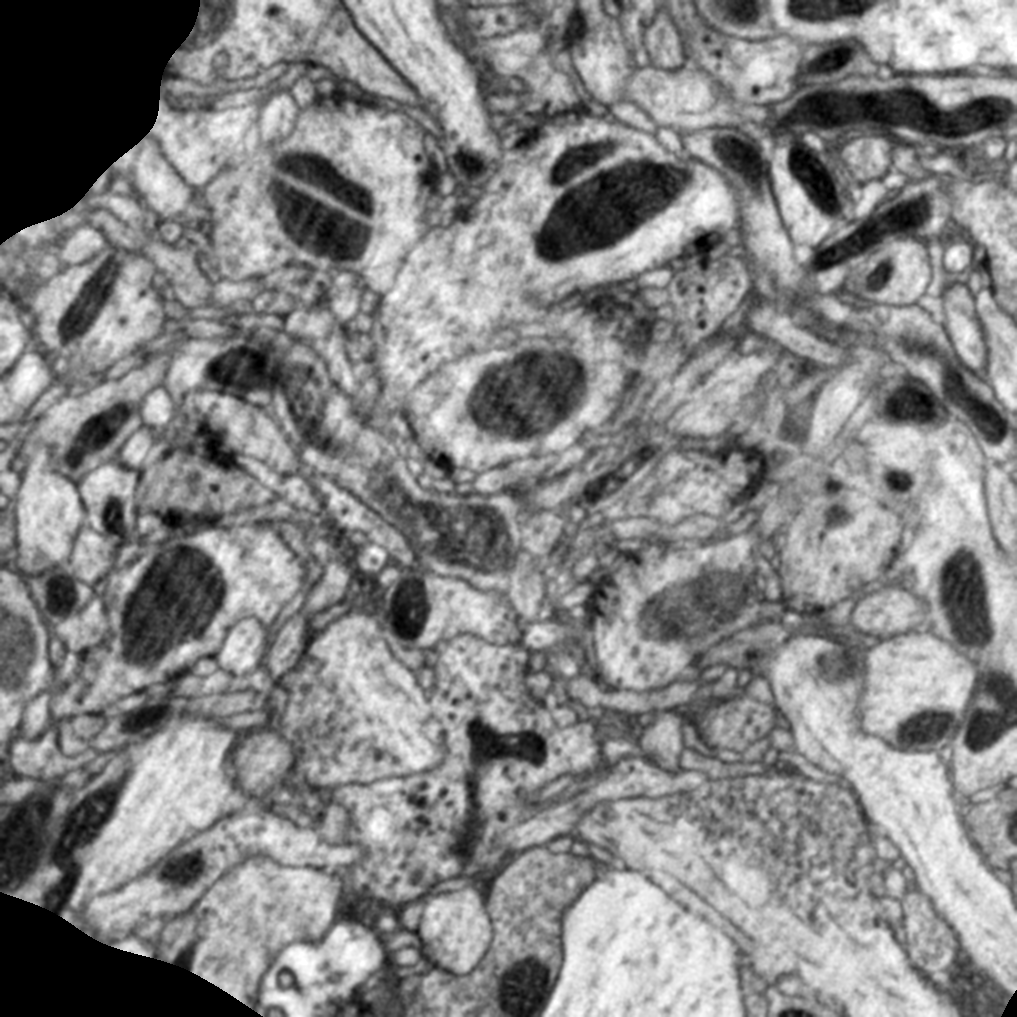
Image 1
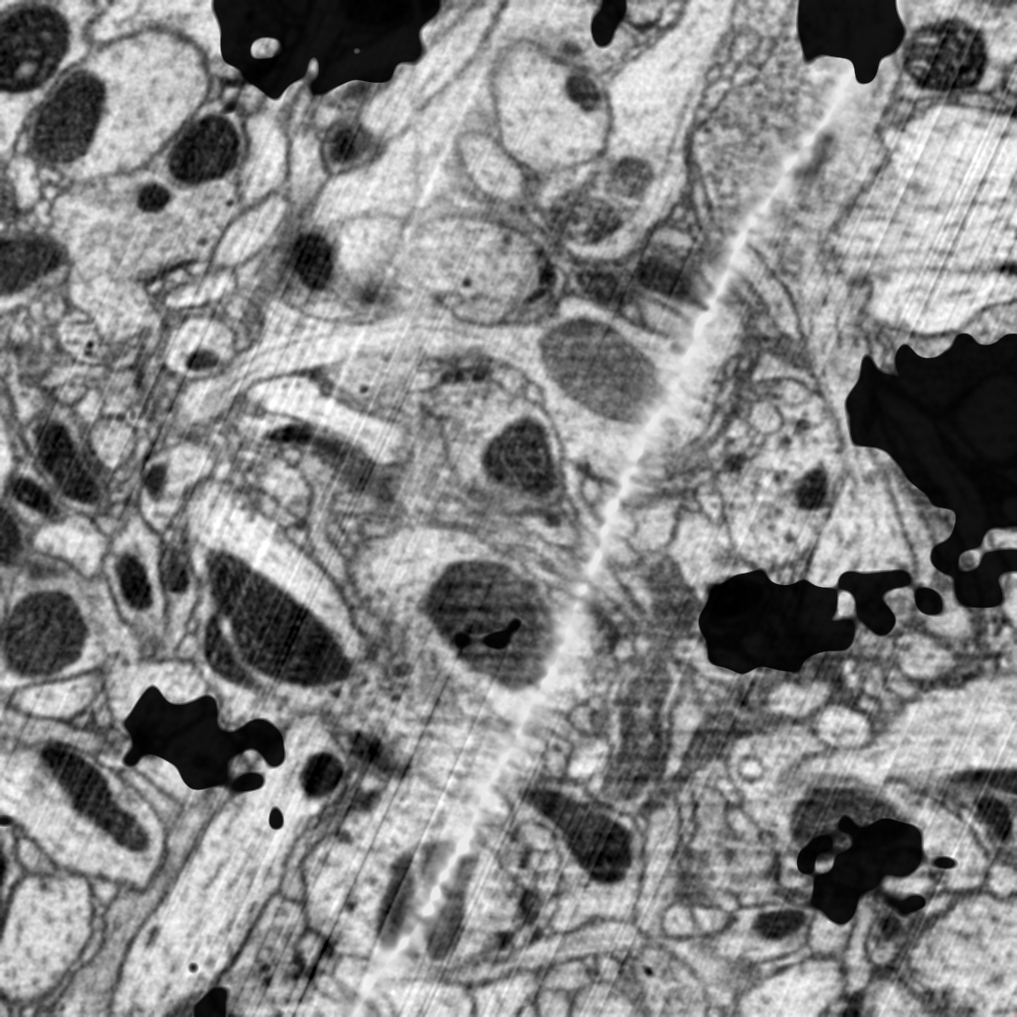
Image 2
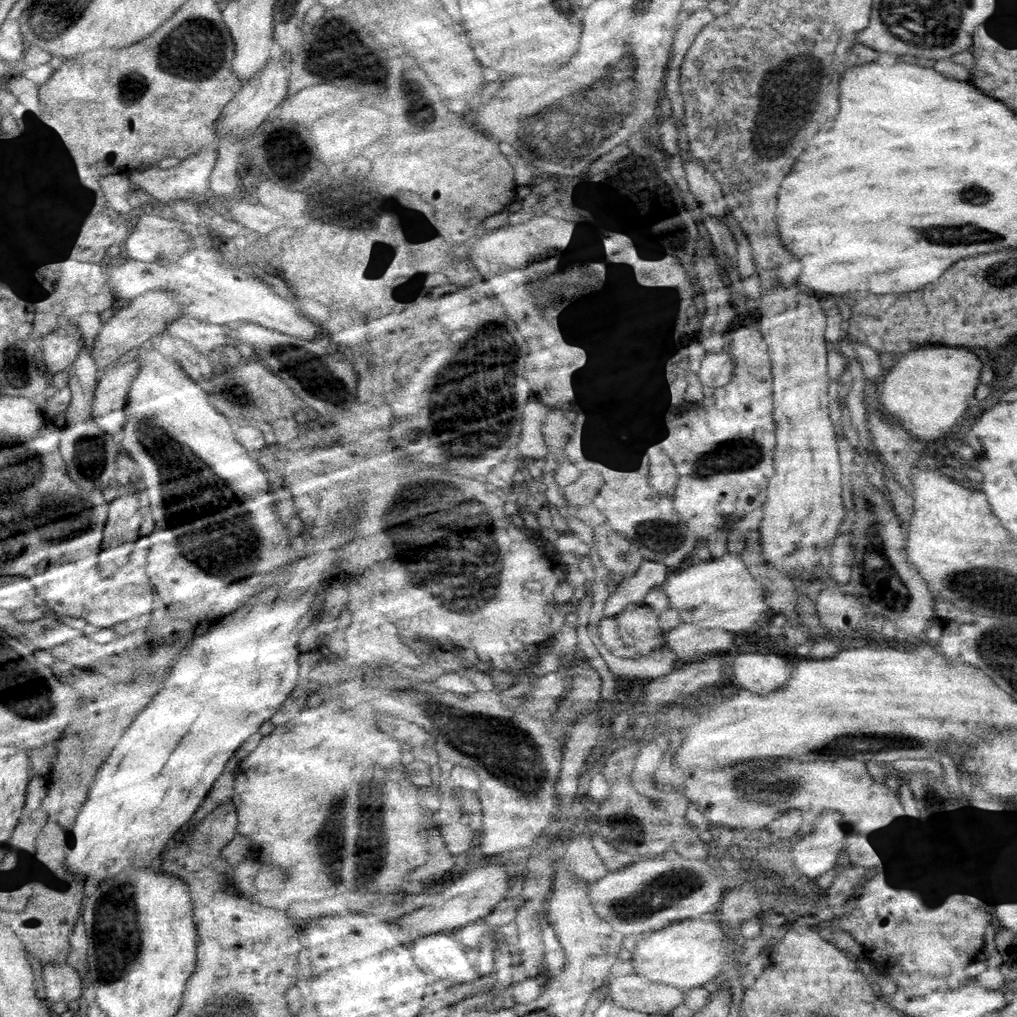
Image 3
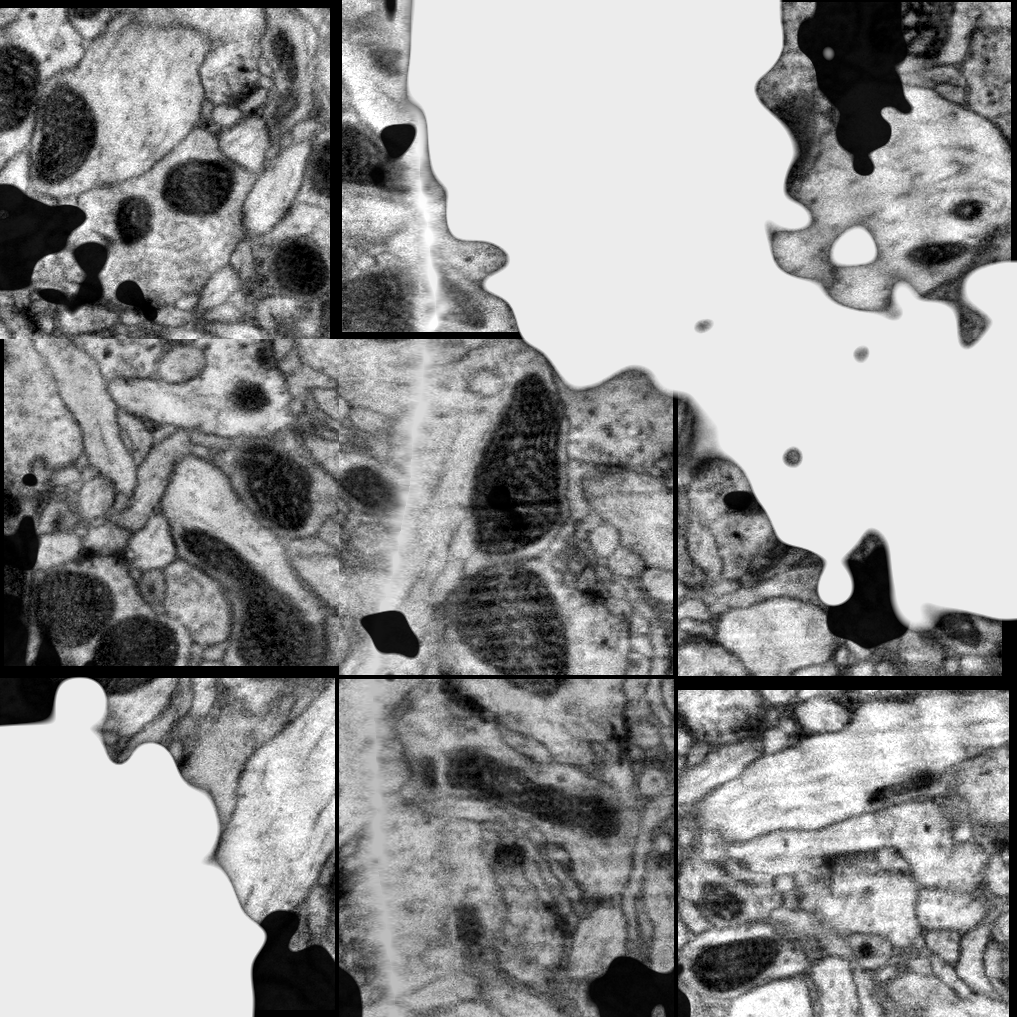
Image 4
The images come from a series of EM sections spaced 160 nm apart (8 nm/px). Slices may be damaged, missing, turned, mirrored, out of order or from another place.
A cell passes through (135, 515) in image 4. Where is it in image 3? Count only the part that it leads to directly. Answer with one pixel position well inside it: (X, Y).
(139, 324)

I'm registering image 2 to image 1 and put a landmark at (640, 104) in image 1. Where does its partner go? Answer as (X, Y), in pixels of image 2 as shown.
(182, 656)

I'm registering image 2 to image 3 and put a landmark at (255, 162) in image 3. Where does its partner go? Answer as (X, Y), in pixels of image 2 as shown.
(280, 256)

